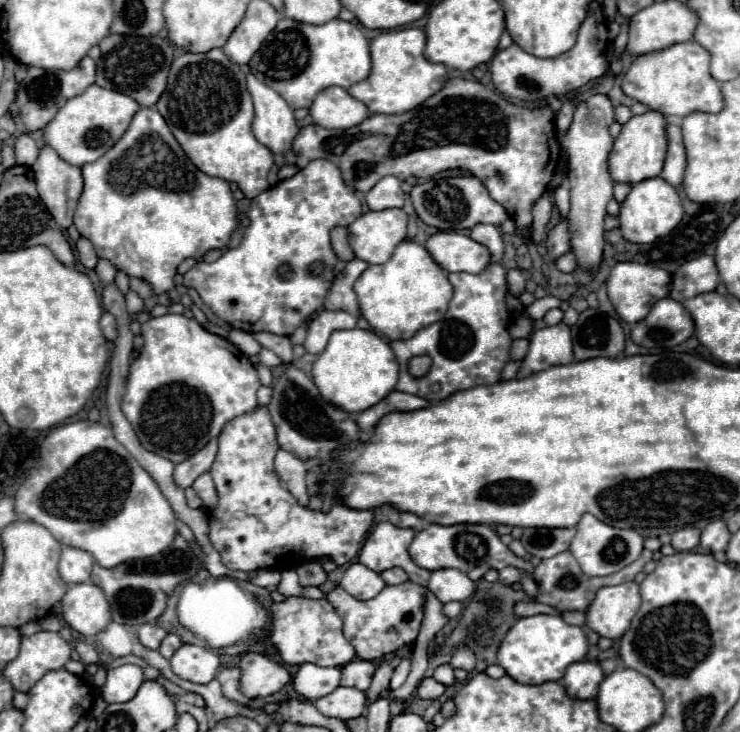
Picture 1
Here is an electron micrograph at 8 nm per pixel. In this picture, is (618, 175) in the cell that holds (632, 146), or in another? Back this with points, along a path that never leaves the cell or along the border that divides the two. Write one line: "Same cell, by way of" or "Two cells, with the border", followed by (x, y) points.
Same cell, by way of (623, 161)

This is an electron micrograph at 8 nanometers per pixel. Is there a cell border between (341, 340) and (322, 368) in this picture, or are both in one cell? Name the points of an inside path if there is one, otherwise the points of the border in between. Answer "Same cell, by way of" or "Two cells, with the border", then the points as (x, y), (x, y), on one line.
Same cell, by way of (339, 360)

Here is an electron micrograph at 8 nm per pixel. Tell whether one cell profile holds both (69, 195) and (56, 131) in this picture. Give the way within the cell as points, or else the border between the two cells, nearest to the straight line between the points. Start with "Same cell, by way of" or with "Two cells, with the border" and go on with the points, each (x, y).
Two cells, with the border (42, 143), (53, 147), (53, 149), (57, 151), (57, 153), (67, 163), (72, 163), (77, 167), (82, 167)

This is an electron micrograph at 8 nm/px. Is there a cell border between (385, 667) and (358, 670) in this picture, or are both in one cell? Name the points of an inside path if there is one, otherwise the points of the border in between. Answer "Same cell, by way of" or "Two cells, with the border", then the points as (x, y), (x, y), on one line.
Two cells, with the border (366, 694), (370, 689), (373, 680), (373, 675), (376, 671), (377, 663)

